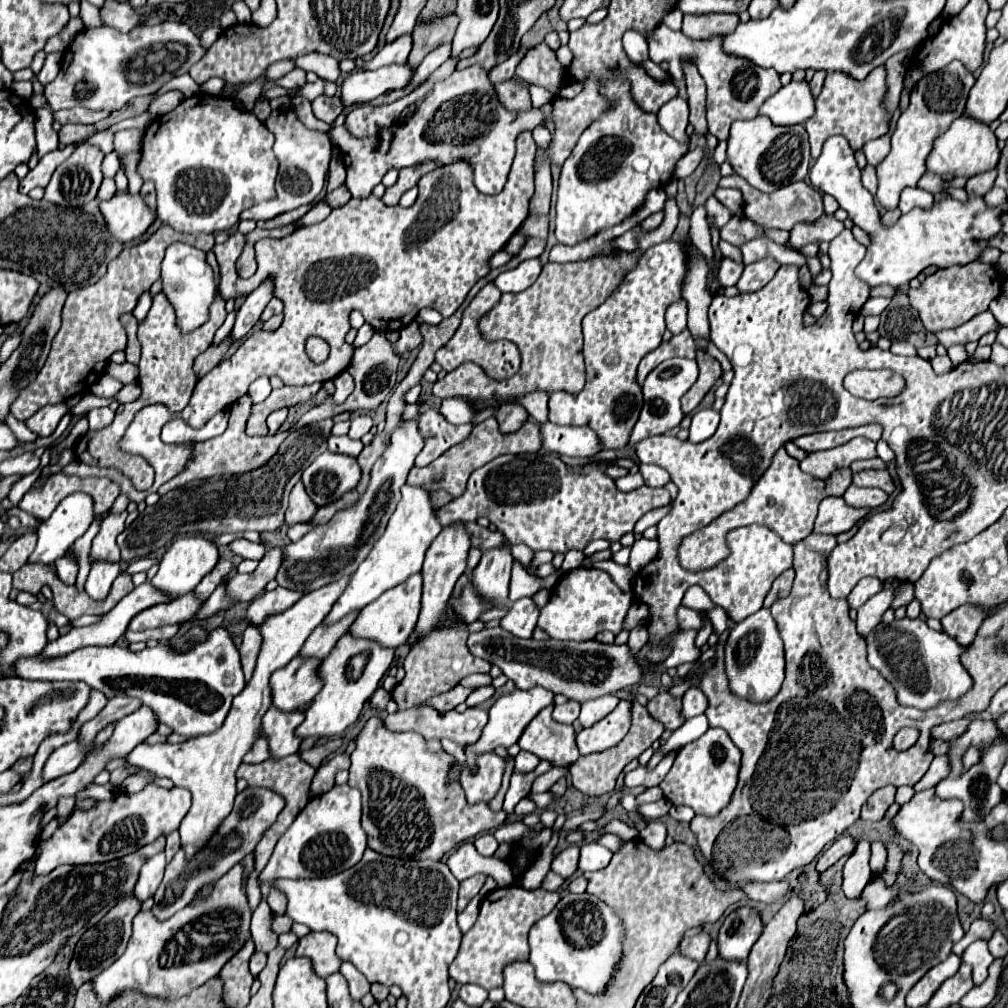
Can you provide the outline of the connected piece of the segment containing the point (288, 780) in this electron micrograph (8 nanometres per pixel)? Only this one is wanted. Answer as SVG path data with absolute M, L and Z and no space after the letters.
M290 755L290 757L284 757L284 759L270 759L270 761L258 763L258 765L240 765L238 771L236 771L236 777L238 779L246 779L250 787L268 787L268 789L284 795L286 805L288 805L278 815L276 823L264 833L264 837L260 839L260 843L256 845L256 851L254 851L254 871L250 873L248 883L246 883L246 895L248 895L248 901L250 901L250 907L252 909L256 909L258 903L260 903L260 883L258 883L258 875L260 875L260 871L268 863L268 859L270 859L270 855L274 851L276 839L292 825L292 821L298 817L298 813L306 807L306 803L308 803L308 789L310 789L310 783L312 783L314 773L316 773L316 769L310 767L308 763L304 763L298 755Z

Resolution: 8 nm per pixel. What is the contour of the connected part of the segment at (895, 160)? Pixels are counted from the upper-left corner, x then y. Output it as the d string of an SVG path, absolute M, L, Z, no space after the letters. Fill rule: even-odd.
M950 63L948 67L928 73L910 93L910 103L896 121L896 131L892 133L892 149L888 157L876 167L878 173L878 201L884 209L896 209L900 193L904 187L916 187L918 179L926 171L926 157L932 151L932 143L938 135L950 127L950 123L962 115L966 107L968 93L974 85L974 75L960 63Z

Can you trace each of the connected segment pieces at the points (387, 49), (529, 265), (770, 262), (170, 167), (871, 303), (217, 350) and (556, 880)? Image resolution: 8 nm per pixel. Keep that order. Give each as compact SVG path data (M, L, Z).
M402 35L398 39L394 39L392 43L386 43L374 59L363 61L361 58L356 58L356 67L359 69L369 70L369 68L379 68L388 65L388 63L402 63L408 59L412 51L412 35Z
M528 259L524 263L520 263L516 269L504 271L494 279L494 285L502 291L502 293L520 293L524 291L528 285L532 285L538 275L542 271L542 261L536 259Z
M764 257L764 259L760 259L760 261L756 261L756 263L752 263L752 265L748 265L744 269L744 273L742 273L742 277L740 277L740 281L738 281L736 287L742 293L758 291L758 289L762 289L776 275L778 269L780 269L780 263L776 259Z
M198 93L184 99L174 111L152 121L144 135L138 173L144 181L150 179L156 183L156 213L162 223L184 233L226 231L238 223L244 209L274 195L272 187L278 173L278 163L272 155L272 143L274 135L256 119L254 113L238 109L232 99Z
M876 297L876 299L868 299L866 303L864 303L864 307L860 309L860 313L862 315L880 315L886 307L888 307L888 303L890 303L890 299L886 299L886 297Z
M228 337L222 345L218 345L218 347L208 347L204 353L200 353L200 355L196 357L196 361L194 361L194 373L196 373L198 379L200 379L204 373L208 373L210 369L214 369L214 367L222 361L222 357L224 357L226 351L228 351L228 343L230 343L230 337Z
M548 871L548 875L546 875L546 879L544 879L544 883L542 883L542 889L546 889L546 891L558 891L558 887L564 883L564 879L560 877L560 875L556 875L554 871Z

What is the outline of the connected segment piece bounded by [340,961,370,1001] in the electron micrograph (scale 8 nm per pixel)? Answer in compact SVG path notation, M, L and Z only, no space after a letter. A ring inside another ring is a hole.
M344 961L340 973L346 977L346 981L348 981L348 985L350 985L350 995L352 995L356 1001L360 1001L360 999L370 991L370 983L366 981L366 977L364 977L352 963Z

